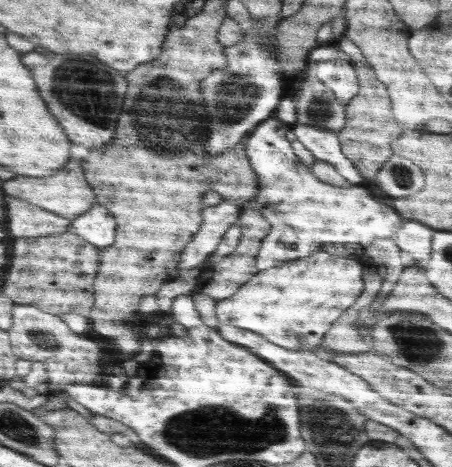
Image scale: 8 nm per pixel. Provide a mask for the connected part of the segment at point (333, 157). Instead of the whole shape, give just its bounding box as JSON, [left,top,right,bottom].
[294,124,366,185]

